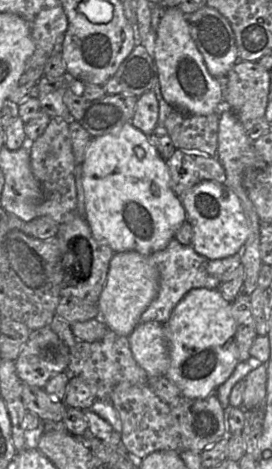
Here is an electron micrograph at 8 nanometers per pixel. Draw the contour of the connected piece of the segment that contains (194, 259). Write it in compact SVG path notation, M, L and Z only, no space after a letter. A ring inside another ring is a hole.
M172 238L167 247L148 256L149 263L159 272L159 287L155 298L140 316L139 323L158 321L164 324L180 300L192 289L217 289L221 276L230 268L240 264L240 252L222 259L208 259L199 255L192 245L183 245Z

